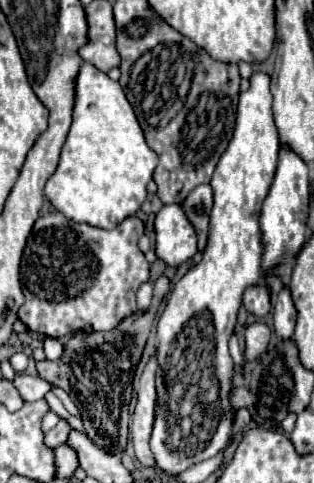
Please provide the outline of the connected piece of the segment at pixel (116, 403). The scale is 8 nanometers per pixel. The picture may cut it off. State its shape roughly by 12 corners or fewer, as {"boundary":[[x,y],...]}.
{"boundary":[[163,296],[107,332],[77,332],[37,372],[79,408],[87,436],[121,454],[133,374]]}

